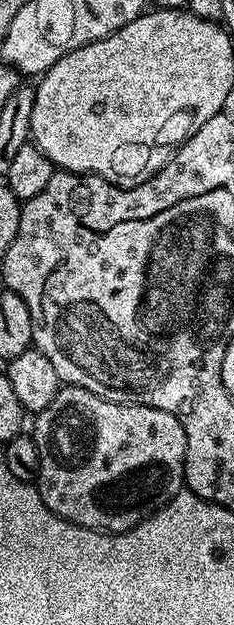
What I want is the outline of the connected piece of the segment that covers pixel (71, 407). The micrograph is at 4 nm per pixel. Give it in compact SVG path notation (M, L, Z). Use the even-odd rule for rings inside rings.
M66 385L59 390L55 399L43 411L37 412L35 419L38 420L34 423L32 438L36 441L40 453L37 489L42 495L44 505L48 505L48 509L52 509L54 515L67 519L70 523L103 533L131 531L137 523L142 523L149 515L159 511L176 492L183 490L186 474L186 434L177 417L172 413L164 413L164 409L152 409L135 403L113 403L107 399L101 399L99 395L83 387Z

